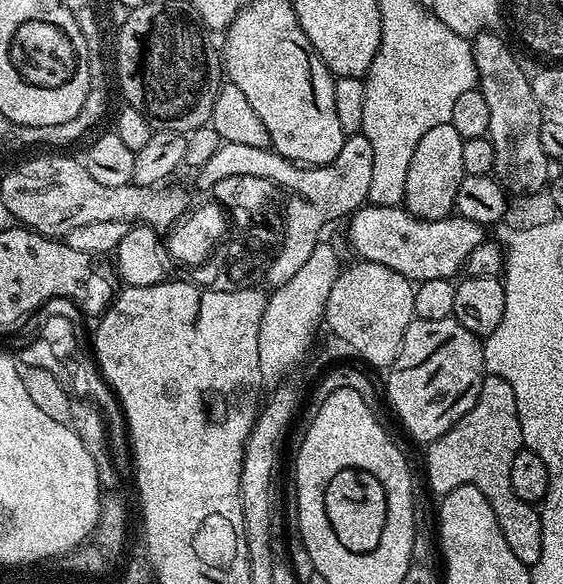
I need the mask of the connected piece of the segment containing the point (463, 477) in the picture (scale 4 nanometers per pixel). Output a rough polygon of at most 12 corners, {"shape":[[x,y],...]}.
{"shape":[[486,373],[477,403],[428,443],[437,496],[474,486],[530,568],[541,511],[511,488],[523,448],[511,384]]}

